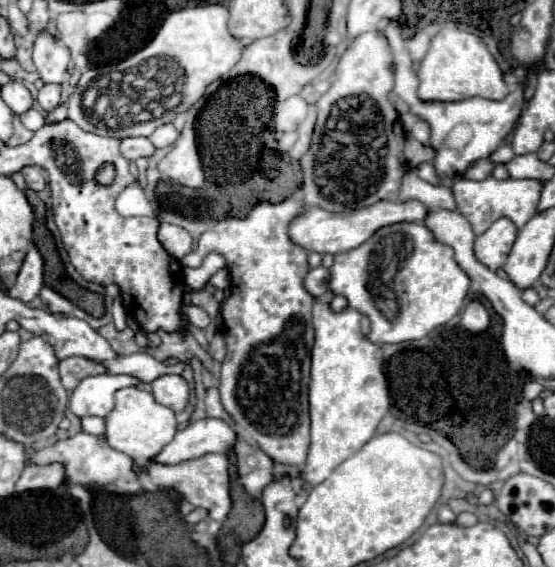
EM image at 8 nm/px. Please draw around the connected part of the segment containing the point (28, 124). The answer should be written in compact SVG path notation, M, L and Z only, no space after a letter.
M28 109L26 113L20 115L20 123L30 131L38 131L44 125L44 115L36 109Z

